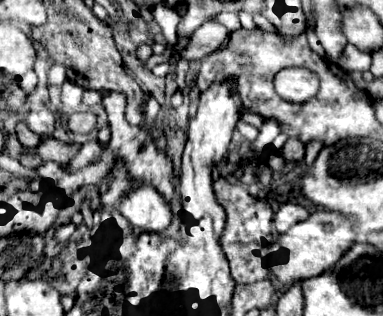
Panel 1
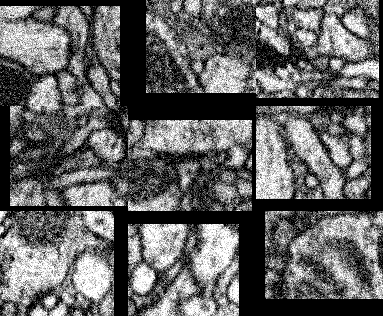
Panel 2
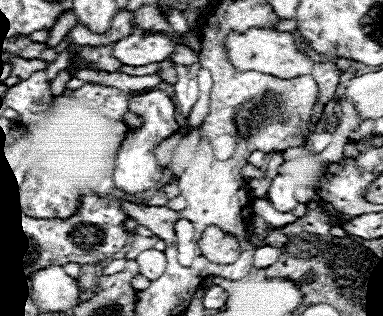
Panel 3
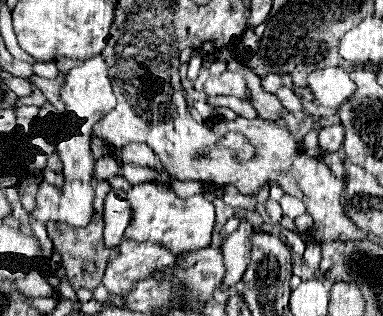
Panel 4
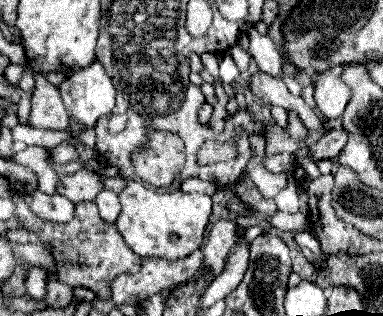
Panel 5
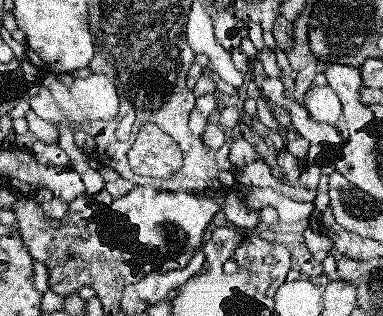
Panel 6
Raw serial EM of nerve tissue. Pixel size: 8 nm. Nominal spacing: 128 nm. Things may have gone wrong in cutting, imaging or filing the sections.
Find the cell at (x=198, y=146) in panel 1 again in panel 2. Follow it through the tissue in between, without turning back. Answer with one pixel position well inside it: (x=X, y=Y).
(x=260, y=155)

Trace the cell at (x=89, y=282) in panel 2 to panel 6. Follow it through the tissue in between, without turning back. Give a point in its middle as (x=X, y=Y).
(x=323, y=104)

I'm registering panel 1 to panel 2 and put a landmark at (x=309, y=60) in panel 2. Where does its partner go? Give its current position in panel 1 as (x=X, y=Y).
(x=70, y=171)

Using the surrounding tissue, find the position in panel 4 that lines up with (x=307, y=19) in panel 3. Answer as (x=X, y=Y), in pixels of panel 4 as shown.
(x=53, y=45)

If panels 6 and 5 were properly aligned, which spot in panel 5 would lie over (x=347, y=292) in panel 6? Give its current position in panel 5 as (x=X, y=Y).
(x=343, y=299)

